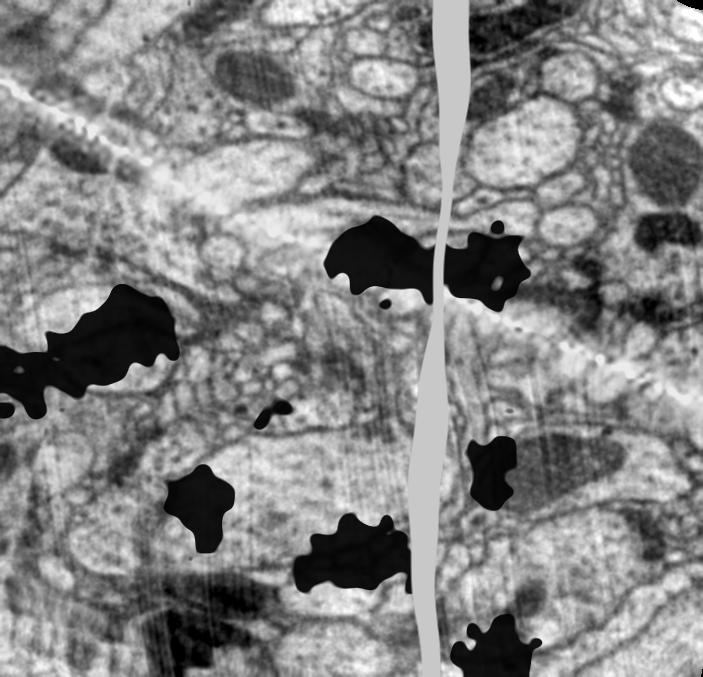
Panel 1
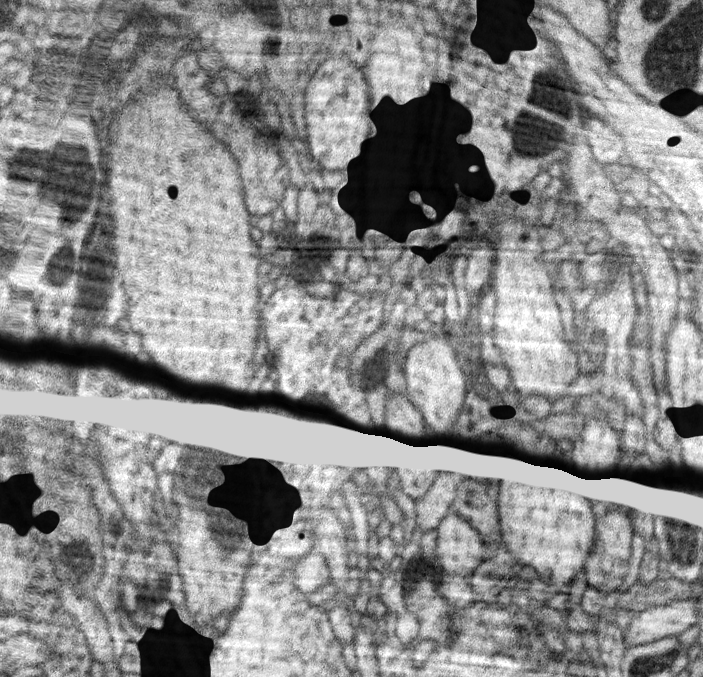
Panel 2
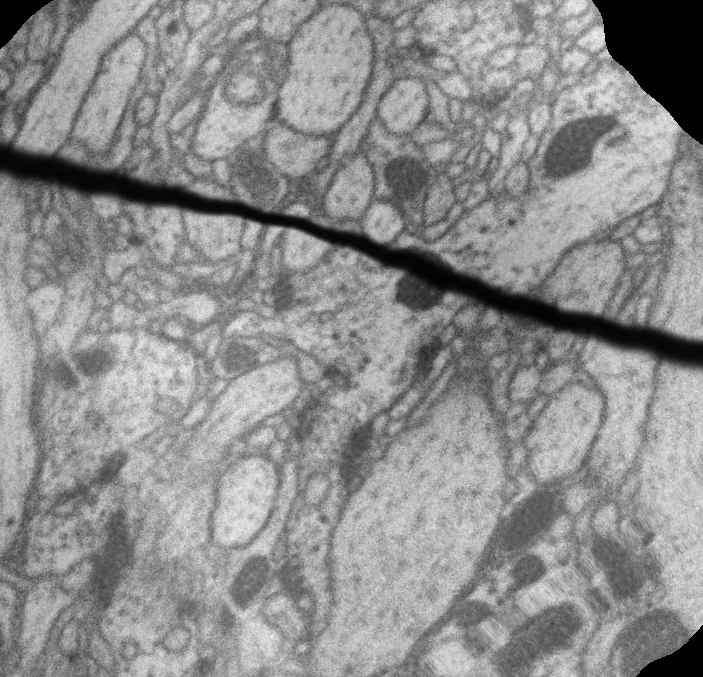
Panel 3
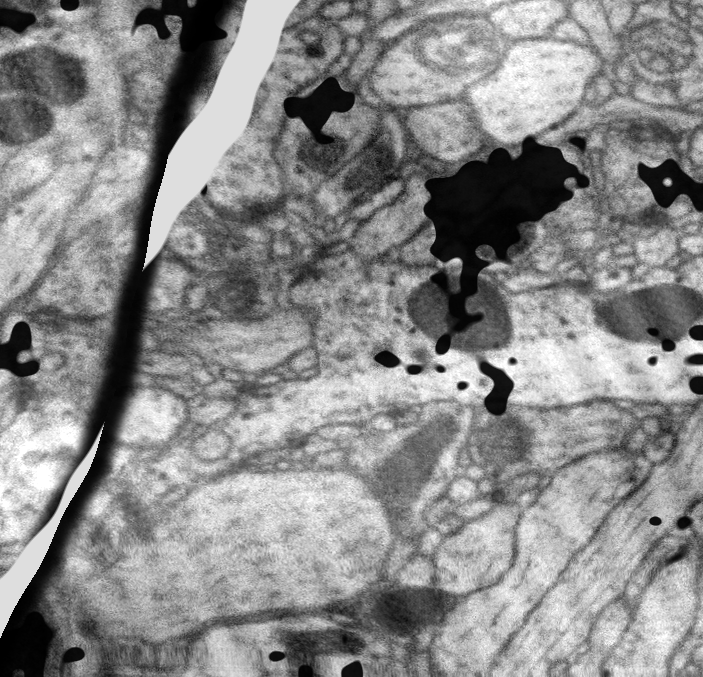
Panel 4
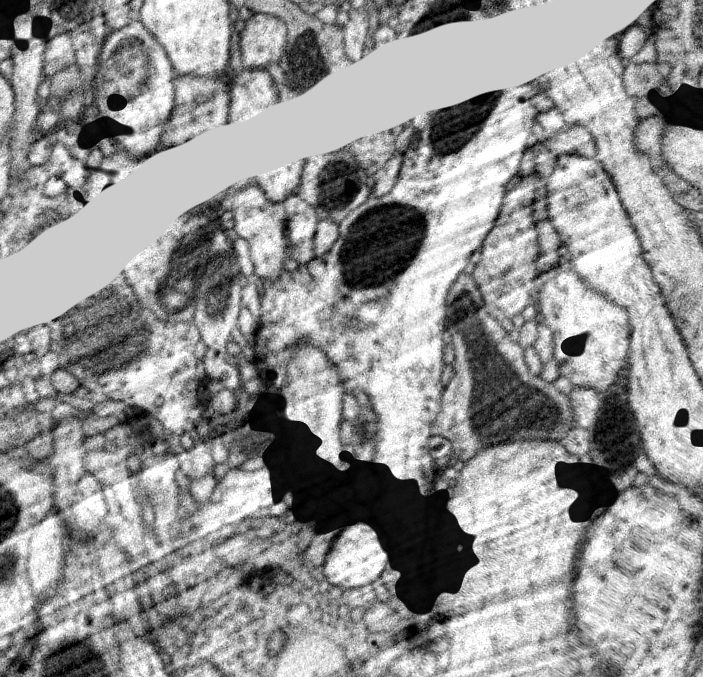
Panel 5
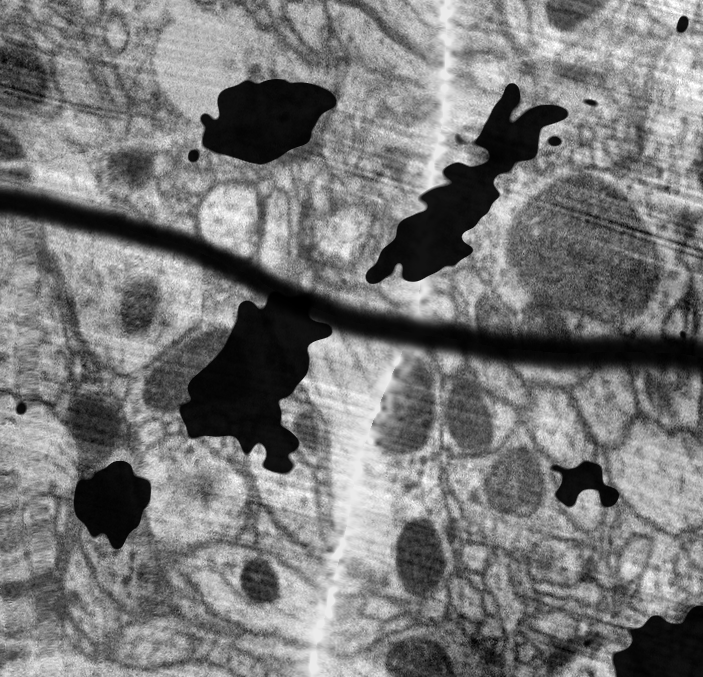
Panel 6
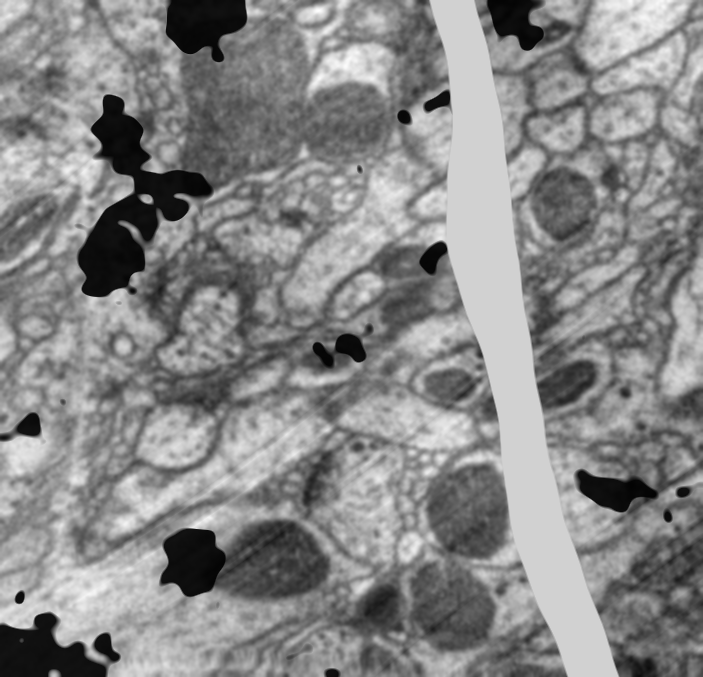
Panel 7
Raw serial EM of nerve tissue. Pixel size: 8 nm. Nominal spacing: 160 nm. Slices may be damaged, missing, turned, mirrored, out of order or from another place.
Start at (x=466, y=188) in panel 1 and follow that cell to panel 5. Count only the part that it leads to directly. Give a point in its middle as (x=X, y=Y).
(x=202, y=108)

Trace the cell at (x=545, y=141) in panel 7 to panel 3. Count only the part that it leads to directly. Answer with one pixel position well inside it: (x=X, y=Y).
(x=352, y=191)

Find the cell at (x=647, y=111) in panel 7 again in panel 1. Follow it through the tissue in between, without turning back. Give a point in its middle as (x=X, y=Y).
(x=573, y=225)

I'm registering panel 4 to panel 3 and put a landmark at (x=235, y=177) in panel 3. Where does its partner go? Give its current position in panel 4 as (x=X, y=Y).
(x=367, y=125)

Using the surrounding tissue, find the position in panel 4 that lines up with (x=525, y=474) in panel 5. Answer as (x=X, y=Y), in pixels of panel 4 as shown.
(x=329, y=536)

